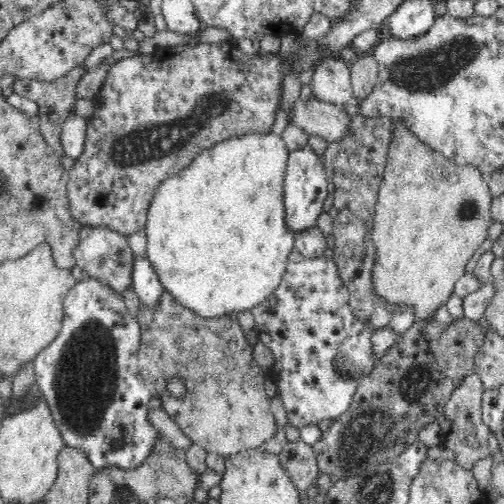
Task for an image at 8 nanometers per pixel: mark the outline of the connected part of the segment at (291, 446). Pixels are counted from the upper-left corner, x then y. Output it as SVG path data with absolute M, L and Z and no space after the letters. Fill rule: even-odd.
M300 436L294 441L288 441L280 452L280 461L288 465L288 473L292 474L296 488L306 489L310 484L314 484L319 478L318 474L321 474L318 455L315 447L304 442Z

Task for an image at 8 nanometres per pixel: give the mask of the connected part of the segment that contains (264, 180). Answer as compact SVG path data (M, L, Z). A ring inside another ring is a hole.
M244 132L216 141L190 160L186 168L157 186L147 214L146 253L163 289L202 316L249 310L272 294L287 269L295 233L287 223L284 181L290 150L281 136Z

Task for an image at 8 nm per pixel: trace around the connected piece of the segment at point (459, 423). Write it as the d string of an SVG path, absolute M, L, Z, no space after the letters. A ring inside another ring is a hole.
M476 373L463 376L460 384L456 384L453 394L446 402L442 416L437 418L441 427L442 443L455 451L458 455L456 460L468 469L471 469L478 460L488 457L490 452L488 449L489 431L481 422L481 397L484 389L483 382Z

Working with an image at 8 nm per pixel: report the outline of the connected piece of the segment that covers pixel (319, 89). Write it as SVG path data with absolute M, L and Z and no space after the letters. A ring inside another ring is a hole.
M330 56L317 66L311 82L312 90L320 99L329 103L344 104L354 96L350 62Z

